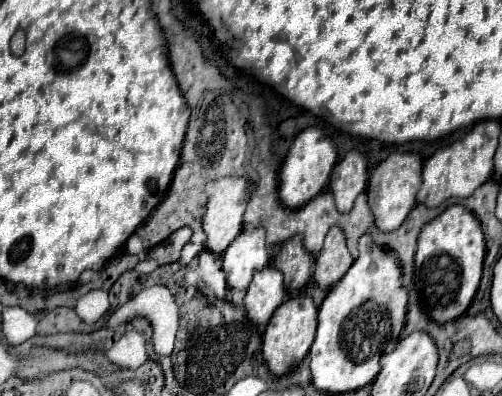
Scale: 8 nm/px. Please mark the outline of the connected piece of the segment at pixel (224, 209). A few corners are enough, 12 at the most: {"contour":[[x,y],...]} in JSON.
{"contour":[[223,177],[209,195],[203,231],[221,255],[243,231],[251,197],[245,177]]}

